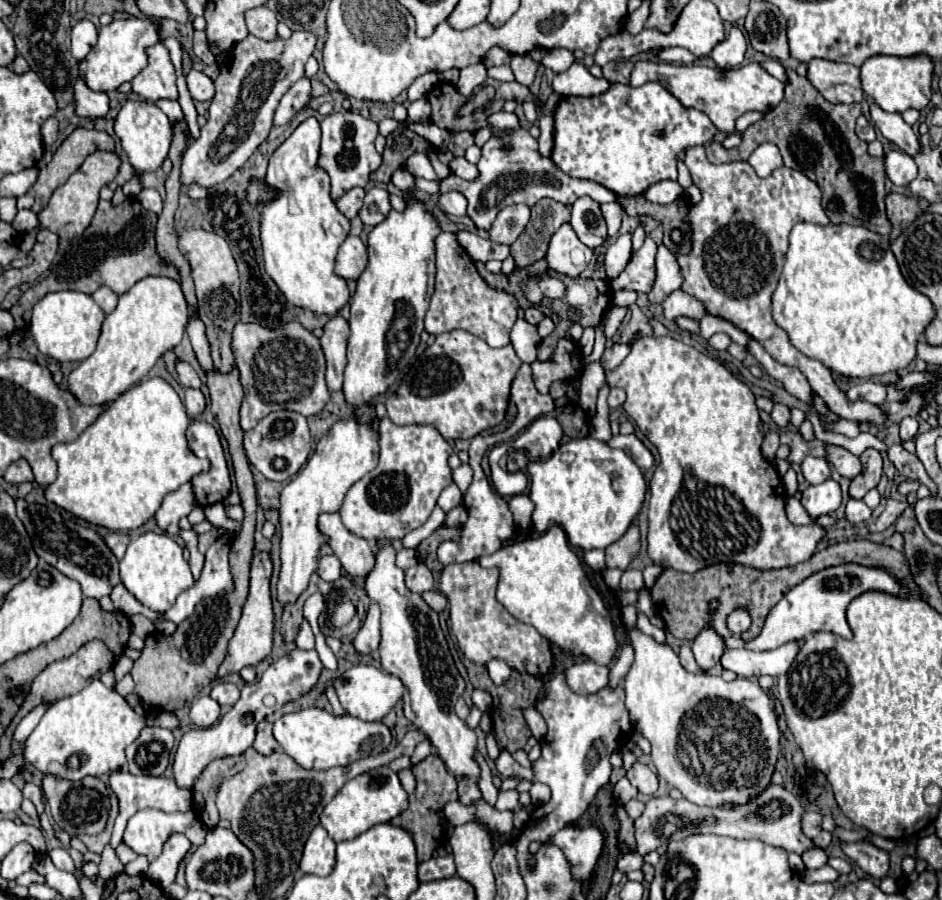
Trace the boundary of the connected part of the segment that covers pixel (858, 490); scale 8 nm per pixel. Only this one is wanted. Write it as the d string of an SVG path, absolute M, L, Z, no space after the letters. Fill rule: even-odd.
M874 448L864 450L864 454L860 454L860 462L862 472L850 484L850 496L856 500L862 500L868 490L876 488L882 476L882 456L878 450Z

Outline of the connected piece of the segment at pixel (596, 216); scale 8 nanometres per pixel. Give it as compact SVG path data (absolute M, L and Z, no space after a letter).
M582 196L572 204L572 230L588 248L598 248L606 240L606 222L600 212L600 204L590 196Z

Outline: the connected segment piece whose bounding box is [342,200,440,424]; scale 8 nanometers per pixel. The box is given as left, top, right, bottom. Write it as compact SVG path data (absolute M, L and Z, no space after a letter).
M414 200L414 202L408 202L406 210L404 212L396 212L392 210L388 214L388 218L384 222L380 222L378 226L374 226L374 230L368 234L368 266L366 270L360 274L358 278L358 286L356 286L356 292L352 296L352 302L350 302L350 338L348 338L348 366L346 366L346 372L344 372L344 400L346 404L350 404L354 408L354 418L356 422L360 424L374 424L376 422L376 410L374 410L374 398L384 394L396 380L398 380L398 372L404 372L420 344L420 334L424 330L424 314L428 310L428 300L430 300L430 294L428 294L428 282L432 282L434 286L434 238L440 234L440 226L438 222L426 212L424 204L420 200Z

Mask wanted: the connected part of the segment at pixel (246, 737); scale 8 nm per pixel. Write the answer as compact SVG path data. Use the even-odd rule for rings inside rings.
M296 648L296 650L288 652L284 658L280 658L278 662L274 662L258 682L246 684L242 688L240 700L228 710L228 714L224 714L218 720L218 724L214 724L210 728L188 730L182 736L174 762L172 762L172 776L174 776L176 786L192 790L192 784L196 784L196 780L200 778L200 772L204 772L204 768L212 760L218 760L224 756L238 756L246 748L250 748L254 742L254 736L256 736L258 722L262 722L268 714L274 714L288 700L296 700L302 694L306 694L316 684L320 672L322 672L322 664L320 664L318 652Z

